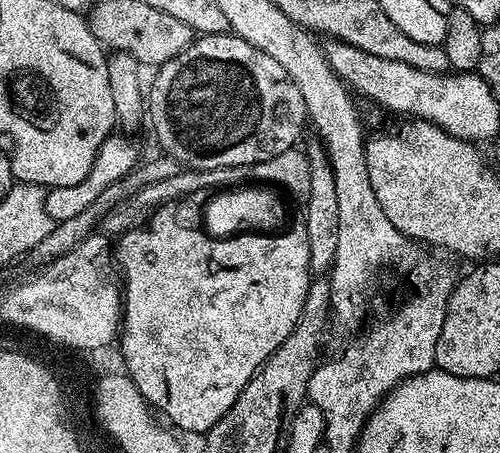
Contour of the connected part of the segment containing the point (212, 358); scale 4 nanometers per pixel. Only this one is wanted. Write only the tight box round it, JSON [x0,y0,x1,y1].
[115,207,311,435]

